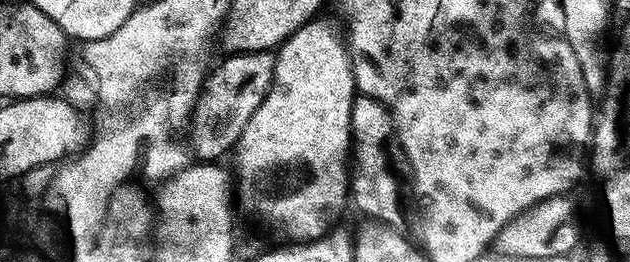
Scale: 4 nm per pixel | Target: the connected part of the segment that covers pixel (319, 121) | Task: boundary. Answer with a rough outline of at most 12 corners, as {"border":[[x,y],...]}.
{"border":[[314,18],[275,52],[235,196],[285,242],[350,199],[353,62]]}

